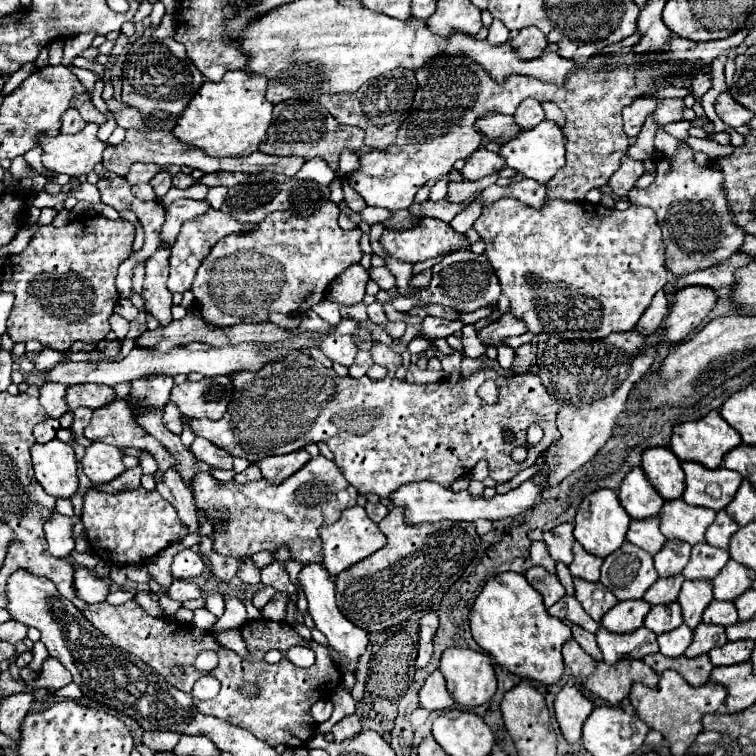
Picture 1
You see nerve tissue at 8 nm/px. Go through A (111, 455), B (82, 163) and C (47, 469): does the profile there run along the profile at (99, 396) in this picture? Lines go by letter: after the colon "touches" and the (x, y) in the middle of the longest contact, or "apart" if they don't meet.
A: apart
B: apart
C: apart

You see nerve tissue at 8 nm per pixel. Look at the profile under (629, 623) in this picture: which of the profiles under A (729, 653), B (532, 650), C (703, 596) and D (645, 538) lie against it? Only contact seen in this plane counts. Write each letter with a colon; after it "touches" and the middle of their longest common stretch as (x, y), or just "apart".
A: apart
B: apart
C: apart
D: apart

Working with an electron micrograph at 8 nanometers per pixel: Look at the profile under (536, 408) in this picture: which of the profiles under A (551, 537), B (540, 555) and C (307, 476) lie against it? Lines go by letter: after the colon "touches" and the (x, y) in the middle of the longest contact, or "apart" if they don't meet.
A: apart
B: apart
C: touches (345, 477)

